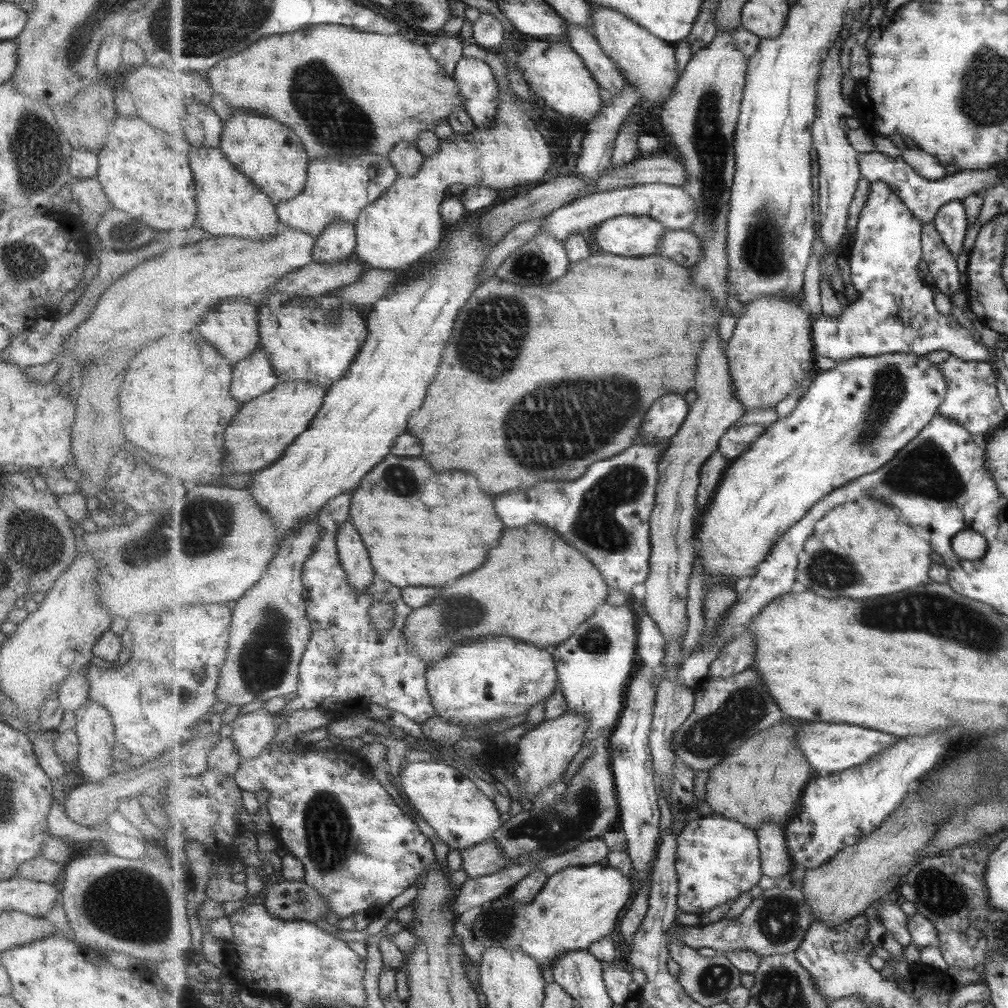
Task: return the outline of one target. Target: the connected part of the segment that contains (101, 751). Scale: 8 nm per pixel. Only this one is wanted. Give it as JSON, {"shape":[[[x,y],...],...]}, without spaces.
{"shape":[[[87,700],[73,712],[76,718],[73,729],[78,738],[76,768],[80,770],[80,774],[85,782],[102,782],[113,773],[111,771],[111,764],[113,764],[114,760],[111,757],[111,746],[116,742],[111,717],[108,716],[102,704],[94,702],[94,700]]]}

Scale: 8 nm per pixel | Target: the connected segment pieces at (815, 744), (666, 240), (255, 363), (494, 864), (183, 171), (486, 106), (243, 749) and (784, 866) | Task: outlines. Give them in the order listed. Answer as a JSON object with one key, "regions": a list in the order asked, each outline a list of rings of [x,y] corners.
{"regions":[[[[813,722],[801,724],[796,730],[796,746],[811,763],[818,775],[837,773],[870,761],[888,746],[894,745],[895,740],[901,739],[894,734],[887,734],[880,730],[861,728],[852,724],[835,724],[830,722]]],[[[668,230],[664,234],[659,254],[689,268],[700,261],[702,244],[700,238],[690,230]]],[[[263,348],[237,363],[234,371],[230,391],[233,399],[237,399],[239,403],[245,404],[263,397],[280,383],[275,376],[275,367],[271,365],[271,359]]],[[[490,839],[467,850],[461,850],[461,854],[463,854],[462,868],[465,868],[467,880],[495,873],[505,868],[511,860],[507,859],[501,847]]],[[[116,116],[108,131],[105,146],[96,152],[98,167],[95,176],[107,200],[113,204],[113,208],[127,212],[129,216],[141,220],[143,224],[155,230],[193,228],[197,222],[198,204],[195,202],[197,186],[195,186],[195,176],[191,172],[191,162],[189,162],[189,152],[193,146],[187,140],[185,134],[173,136],[173,133],[153,128],[139,118],[127,120],[127,118]]],[[[464,56],[454,77],[466,98],[469,116],[481,130],[492,128],[498,120],[502,96],[491,66],[485,61]]],[[[261,708],[235,718],[230,737],[236,744],[241,761],[257,758],[266,751],[278,733],[274,718],[275,714]]],[[[775,823],[758,832],[763,875],[771,879],[787,876],[793,870],[794,858],[787,846],[786,830]]]]}

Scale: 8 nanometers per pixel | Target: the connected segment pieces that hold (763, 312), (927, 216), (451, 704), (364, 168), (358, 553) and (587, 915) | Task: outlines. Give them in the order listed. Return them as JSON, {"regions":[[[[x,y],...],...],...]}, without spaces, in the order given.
{"regions":[[[[776,296],[761,297],[744,306],[745,312],[737,320],[736,329],[728,342],[727,361],[731,364],[730,373],[735,397],[744,404],[747,411],[769,410],[775,408],[781,401],[791,397],[807,374],[812,370],[814,361],[813,328],[814,317],[807,310],[803,300],[798,298],[777,298]]],[[[865,152],[860,153],[859,162],[863,178],[871,183],[883,181],[894,187],[902,201],[906,203],[907,208],[923,223],[923,226],[935,222],[937,213],[948,202],[980,194],[986,188],[994,186],[996,180],[1006,170],[1007,163],[1007,161],[999,161],[983,170],[957,171],[953,175],[933,181],[923,178],[902,155],[892,158],[881,154],[881,152]]],[[[515,638],[473,642],[428,667],[428,690],[436,714],[465,729],[501,718],[515,718],[535,704],[546,702],[559,687],[558,664],[553,654]]],[[[378,154],[317,158],[310,163],[306,189],[291,200],[277,203],[278,213],[284,225],[317,238],[334,222],[344,220],[356,224],[362,212],[385,195],[399,176],[390,159]]],[[[346,522],[338,536],[340,561],[346,570],[348,583],[358,592],[366,592],[374,583],[374,571],[371,557],[357,527]]],[[[601,864],[563,869],[549,877],[533,901],[521,904],[509,892],[486,902],[474,920],[474,938],[485,949],[498,945],[523,950],[539,963],[541,971],[553,970],[553,965],[571,950],[590,950],[594,942],[615,930],[619,914],[631,898],[633,882],[629,877]]]]}

